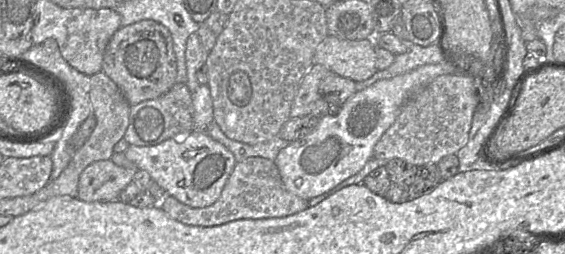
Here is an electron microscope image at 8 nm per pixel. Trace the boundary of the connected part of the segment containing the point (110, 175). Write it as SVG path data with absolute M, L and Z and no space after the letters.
M100 160L80 174L77 198L85 202L116 201L123 189L133 181L134 173L112 160Z

